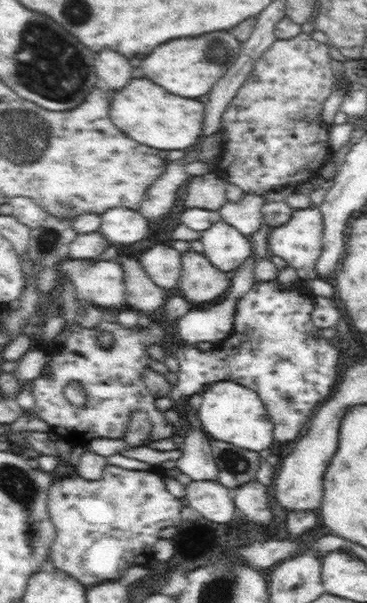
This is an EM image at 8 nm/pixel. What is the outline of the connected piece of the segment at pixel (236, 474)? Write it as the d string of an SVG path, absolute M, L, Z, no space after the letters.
M210 441L213 459L217 466L217 481L233 490L241 483L256 479L260 462L259 452L238 448L226 441Z

